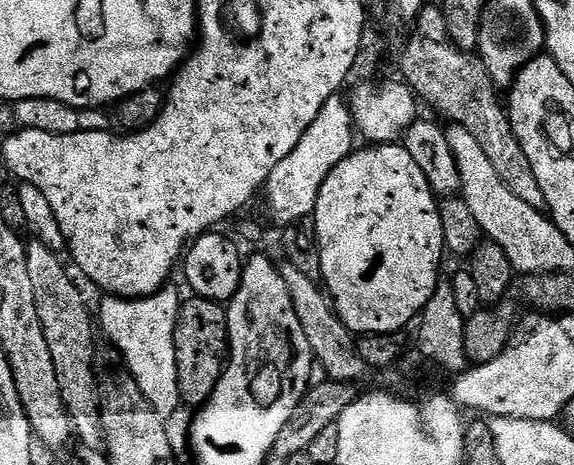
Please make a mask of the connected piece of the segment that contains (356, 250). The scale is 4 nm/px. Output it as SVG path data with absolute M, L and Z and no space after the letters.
M372 144L368 150L357 149L348 158L342 160L322 184L318 196L314 217L316 220L316 231L318 232L318 244L322 256L322 268L320 278L334 303L336 315L344 321L344 327L351 330L353 335L362 334L395 334L405 329L408 321L415 319L424 309L424 305L430 300L430 296L436 291L438 279L436 273L440 270L440 257L445 257L446 247L442 236L442 220L440 219L440 208L437 195L432 193L428 187L426 176L422 176L422 168L414 164L414 156L405 150L400 144Z

